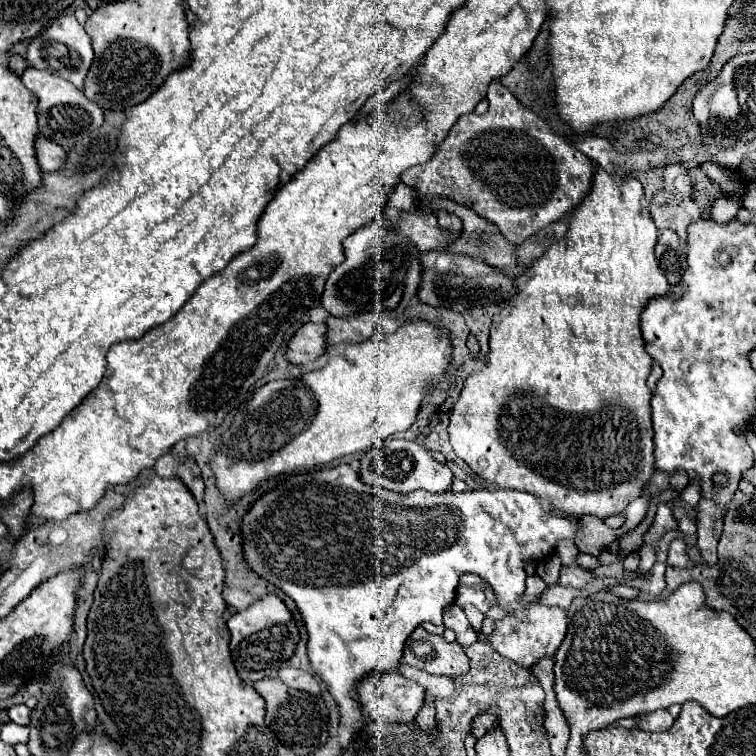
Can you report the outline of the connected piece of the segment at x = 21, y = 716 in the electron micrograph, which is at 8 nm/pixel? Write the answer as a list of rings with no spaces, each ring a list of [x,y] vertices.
[[[16,705],[16,707],[8,709],[8,715],[18,725],[30,725],[30,709],[26,705]]]

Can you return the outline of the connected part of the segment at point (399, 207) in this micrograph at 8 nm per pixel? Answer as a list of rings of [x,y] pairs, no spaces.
[[[398,183],[396,191],[392,189],[392,193],[388,197],[388,207],[396,209],[396,211],[414,211],[414,207],[416,207],[416,193],[408,185]]]

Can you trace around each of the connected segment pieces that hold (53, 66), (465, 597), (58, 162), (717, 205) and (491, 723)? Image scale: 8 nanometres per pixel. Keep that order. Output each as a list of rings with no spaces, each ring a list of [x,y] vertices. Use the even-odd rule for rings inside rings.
[[[66,13],[66,15],[52,19],[52,23],[48,23],[48,27],[40,35],[36,35],[36,39],[30,41],[26,59],[30,61],[32,67],[50,71],[52,75],[58,75],[74,83],[76,87],[84,89],[84,77],[94,61],[94,51],[92,51],[90,35],[84,31],[84,27],[76,21],[72,13]]]
[[[458,587],[456,589],[456,601],[458,607],[464,605],[474,605],[476,609],[480,609],[482,613],[488,613],[488,603],[484,597],[484,589],[482,587]]]
[[[38,137],[36,141],[36,159],[42,171],[58,171],[66,165],[68,151],[44,137]]]
[[[720,195],[720,197],[714,201],[710,215],[714,217],[714,221],[726,223],[726,221],[734,219],[738,211],[740,211],[740,205],[738,205],[736,201],[732,201],[728,195]]]
[[[480,713],[480,715],[476,715],[476,717],[474,717],[470,733],[472,733],[476,739],[480,739],[480,737],[484,737],[486,733],[490,733],[492,729],[496,729],[496,725],[498,725],[498,721],[496,721],[496,717],[494,717],[494,715]]]

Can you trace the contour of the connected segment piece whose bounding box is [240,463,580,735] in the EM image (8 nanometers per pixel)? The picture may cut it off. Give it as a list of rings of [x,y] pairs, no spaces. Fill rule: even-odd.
[[[340,463],[332,469],[318,469],[318,471],[310,471],[310,473],[300,473],[300,475],[290,475],[286,477],[286,481],[278,483],[272,491],[264,493],[262,497],[258,497],[250,509],[244,513],[242,523],[240,523],[240,533],[242,533],[242,551],[244,551],[244,561],[246,565],[260,575],[262,579],[268,579],[268,583],[280,587],[294,603],[298,613],[302,615],[304,627],[308,631],[308,659],[312,663],[312,669],[320,675],[320,679],[328,685],[328,691],[332,693],[332,697],[336,699],[338,707],[340,707],[340,717],[342,721],[346,721],[350,733],[354,735],[356,731],[360,731],[362,727],[362,711],[360,705],[352,699],[352,691],[356,687],[356,683],[360,681],[362,675],[372,673],[372,671],[390,671],[396,669],[400,665],[402,659],[402,649],[404,649],[404,641],[408,639],[408,635],[424,621],[430,621],[434,625],[442,625],[442,611],[452,605],[454,599],[454,589],[458,587],[458,579],[466,573],[474,573],[480,575],[496,593],[500,607],[510,611],[510,615],[504,617],[500,621],[495,621],[495,630],[490,634],[490,645],[504,657],[512,659],[514,663],[518,663],[520,667],[532,667],[538,659],[542,659],[544,655],[554,655],[554,651],[560,647],[558,643],[562,643],[564,635],[567,632],[567,611],[558,607],[543,606],[520,606],[518,599],[524,593],[526,587],[526,561],[542,561],[548,555],[552,555],[558,547],[560,541],[576,539],[576,533],[580,529],[580,523],[576,517],[564,517],[564,515],[554,515],[550,509],[544,509],[544,505],[540,503],[538,497],[524,493],[524,491],[510,491],[510,489],[498,489],[498,491],[488,491],[488,489],[474,489],[474,491],[464,491],[464,493],[452,493],[446,491],[444,495],[428,495],[426,491],[414,491],[412,495],[396,495],[394,491],[384,491],[384,489],[376,489],[376,487],[368,487],[364,483],[360,483],[358,475],[354,469],[350,469],[346,463]],[[310,541],[320,541],[322,547],[318,549],[308,549],[314,547],[308,543]]]

